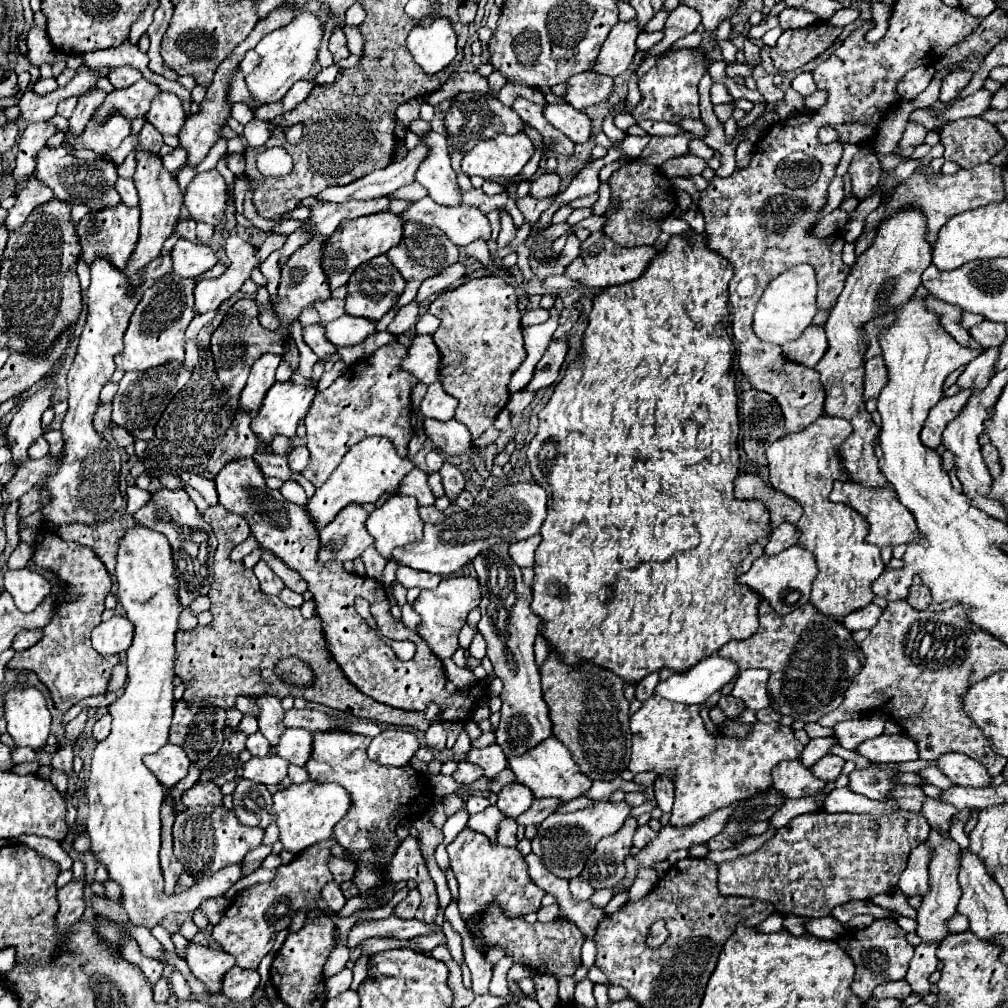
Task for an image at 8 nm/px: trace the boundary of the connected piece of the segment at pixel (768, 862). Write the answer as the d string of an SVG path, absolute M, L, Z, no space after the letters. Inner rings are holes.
M814 810L792 818L776 836L752 854L726 860L718 866L718 890L724 896L746 896L754 900L770 902L780 914L794 912L798 916L822 918L832 908L850 900L870 900L878 894L886 894L896 888L896 882L906 868L906 860L912 848L920 846L930 832L928 820L920 812L896 810L894 814L830 814L826 810Z

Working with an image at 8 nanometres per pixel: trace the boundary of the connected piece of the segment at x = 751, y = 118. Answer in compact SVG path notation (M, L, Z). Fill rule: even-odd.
M757 103L754 105L754 108L749 112L746 118L743 118L739 122L737 122L737 129L738 128L746 128L754 123L757 117L765 110L766 104Z

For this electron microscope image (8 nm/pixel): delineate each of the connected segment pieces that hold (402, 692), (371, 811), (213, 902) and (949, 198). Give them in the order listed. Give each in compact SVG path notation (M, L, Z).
M240 458L228 462L218 476L214 478L216 490L220 496L220 504L234 514L240 514L246 518L252 536L258 540L258 544L264 550L270 550L280 560L284 560L290 568L298 570L300 576L308 582L308 590L314 594L316 602L316 614L324 622L328 648L338 660L342 672L348 676L348 680L366 696L372 696L378 702L384 702L394 708L402 710L418 710L424 712L430 702L436 702L440 706L440 718L450 722L466 722L472 714L472 708L478 704L478 700L486 694L486 686L482 682L468 688L468 692L458 690L450 694L445 688L446 675L438 656L432 656L432 650L420 636L416 634L416 656L408 662L398 660L394 650L384 644L374 630L364 622L362 616L356 614L354 600L356 596L370 602L370 612L376 618L376 624L382 632L382 636L392 640L404 640L408 636L408 626L402 620L396 620L390 614L390 602L386 596L386 590L378 580L348 574L342 564L320 564L316 560L320 542L318 542L318 530L310 522L308 512L304 512L304 506L294 504L286 500L280 490L270 490L266 486L264 474L254 458Z
M320 730L314 734L312 740L312 756L306 764L306 770L310 774L310 780L316 784L322 782L336 782L340 784L352 798L352 806L344 820L336 824L334 836L340 846L350 850L358 862L370 862L378 868L384 868L388 860L392 858L394 850L398 848L398 838L394 832L390 832L388 822L398 810L400 804L410 806L410 814L418 814L426 810L430 804L430 790L420 784L422 776L414 772L412 766L404 768L386 768L382 764L368 760L368 736L344 732L344 730Z
M210 898L210 900L204 900L204 902L200 904L200 910L208 916L210 924L216 924L216 922L224 916L228 904L230 904L230 902L224 900L224 898Z
M990 162L978 164L978 166L968 168L968 170L958 170L952 176L938 174L934 178L926 178L926 176L914 172L908 180L904 180L896 188L896 192L894 192L894 196L892 196L890 204L888 204L888 210L886 210L884 218L890 216L892 212L896 212L902 206L908 206L908 204L920 208L926 214L926 218L928 218L928 230L930 230L928 232L928 240L934 244L938 230L942 228L942 224L950 216L966 212L966 210L972 210L972 208L980 208L980 206L986 206L986 204L992 204L992 202L1000 202L1002 198L1004 198L1002 168L992 166Z

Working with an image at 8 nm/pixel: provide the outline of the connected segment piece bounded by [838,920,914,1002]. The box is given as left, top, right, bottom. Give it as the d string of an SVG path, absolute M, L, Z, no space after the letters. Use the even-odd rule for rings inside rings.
M874 920L864 930L854 930L844 934L838 944L848 950L856 964L856 974L852 982L852 992L862 1000L868 1002L872 998L872 990L888 980L902 980L908 970L908 962L914 956L914 946L908 944L906 932L896 924L896 920Z

